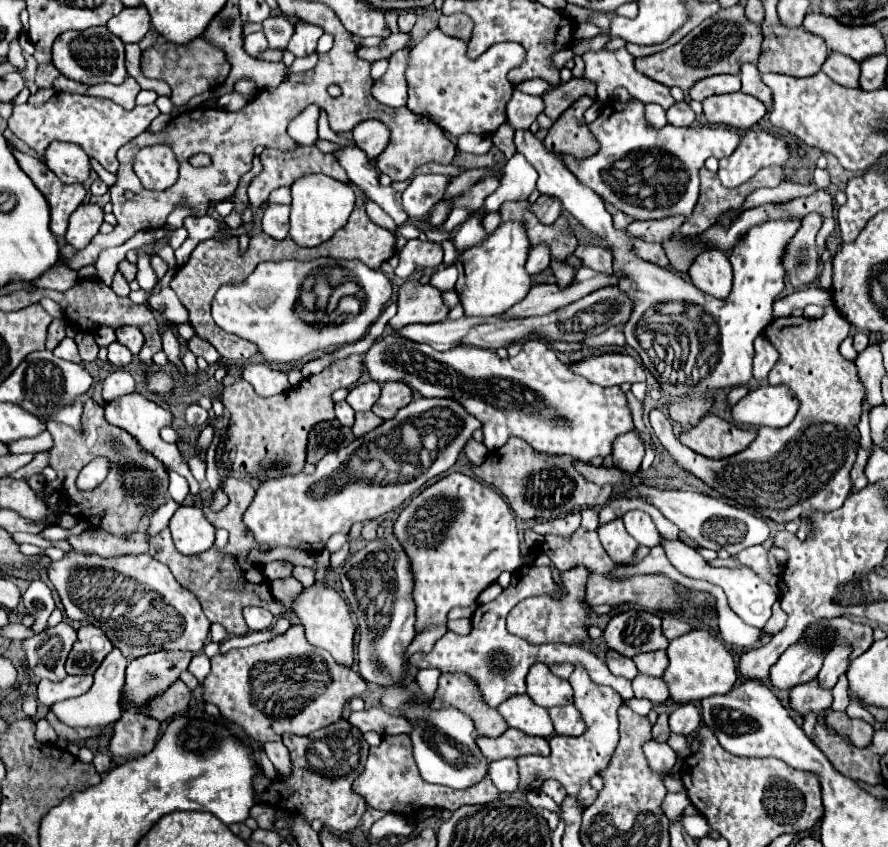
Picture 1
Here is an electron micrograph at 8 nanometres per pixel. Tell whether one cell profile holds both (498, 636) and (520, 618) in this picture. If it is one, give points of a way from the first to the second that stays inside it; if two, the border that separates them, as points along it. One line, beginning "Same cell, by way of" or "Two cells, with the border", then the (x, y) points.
Two cells, with the border (552, 595), (531, 596), (530, 598), (522, 599), (521, 603), (517, 604), (506, 617), (506, 627), (512, 635), (518, 636), (534, 645), (551, 644)

